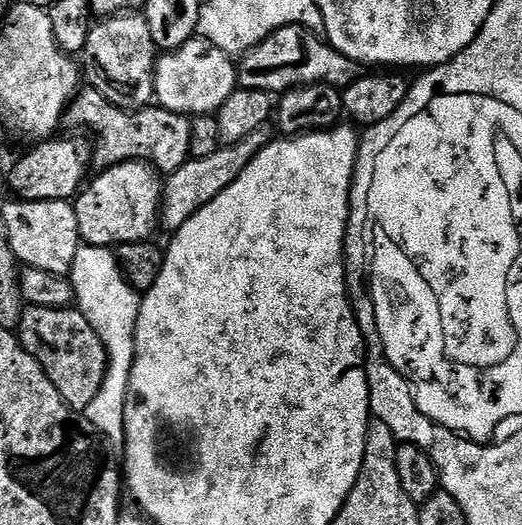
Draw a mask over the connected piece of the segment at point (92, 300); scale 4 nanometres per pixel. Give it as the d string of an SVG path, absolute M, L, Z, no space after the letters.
M81 244L74 255L70 278L75 306L86 317L86 321L90 321L94 333L98 333L108 354L108 368L102 381L102 389L98 389L94 401L90 401L82 415L109 444L120 445L124 441L126 393L130 385L132 362L136 356L136 326L141 296L121 273L115 252L106 247Z

